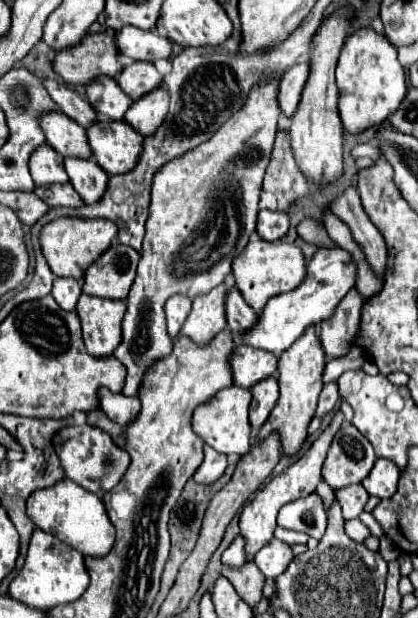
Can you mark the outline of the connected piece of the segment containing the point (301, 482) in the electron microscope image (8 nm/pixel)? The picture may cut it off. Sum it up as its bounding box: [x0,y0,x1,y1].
[240,410,344,560]

